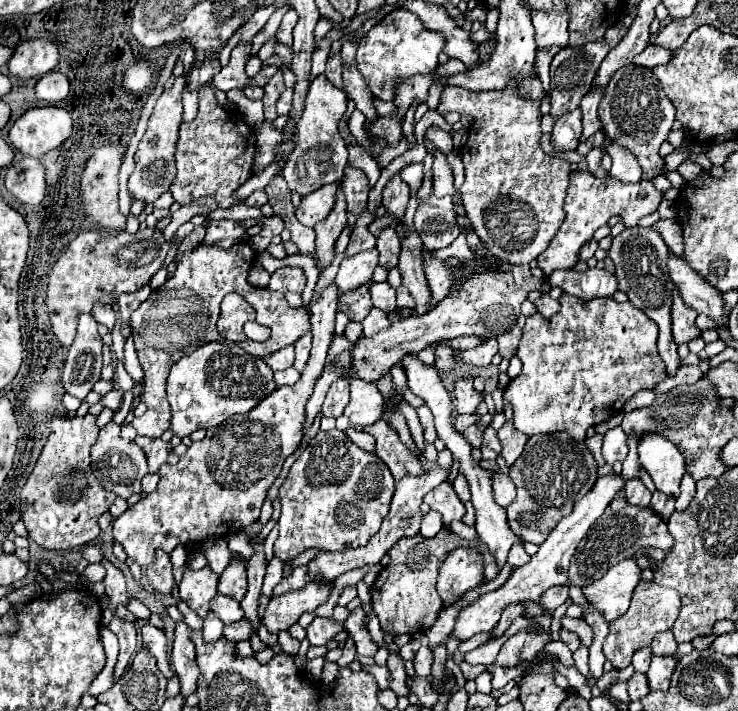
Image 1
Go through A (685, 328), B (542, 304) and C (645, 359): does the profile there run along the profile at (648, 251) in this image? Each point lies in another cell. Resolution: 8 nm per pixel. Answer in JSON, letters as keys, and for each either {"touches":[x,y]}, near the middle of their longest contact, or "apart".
{"A":{"touches":[670,317]},"B":"apart","C":{"touches":[657,333]}}

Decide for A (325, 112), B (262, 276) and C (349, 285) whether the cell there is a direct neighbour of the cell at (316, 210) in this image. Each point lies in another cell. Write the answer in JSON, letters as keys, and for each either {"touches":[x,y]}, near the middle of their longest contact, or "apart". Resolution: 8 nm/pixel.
{"A":{"touches":[321,187]},"B":"apart","C":"apart"}

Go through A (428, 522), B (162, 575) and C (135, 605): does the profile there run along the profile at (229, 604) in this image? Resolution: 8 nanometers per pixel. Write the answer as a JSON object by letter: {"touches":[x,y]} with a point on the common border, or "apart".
{"A":"apart","B":"apart","C":"apart"}

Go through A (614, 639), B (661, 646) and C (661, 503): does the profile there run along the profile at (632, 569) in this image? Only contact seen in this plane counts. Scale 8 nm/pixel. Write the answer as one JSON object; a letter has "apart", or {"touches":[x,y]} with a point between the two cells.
{"A":{"touches":[629,604]},"B":"apart","C":"apart"}

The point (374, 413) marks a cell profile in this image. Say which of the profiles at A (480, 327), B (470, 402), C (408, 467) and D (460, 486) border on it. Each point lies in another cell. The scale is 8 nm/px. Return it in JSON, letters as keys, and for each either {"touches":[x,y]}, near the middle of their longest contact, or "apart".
{"A":{"touches":[363,379]},"B":"apart","C":{"touches":[374,422]},"D":"apart"}

